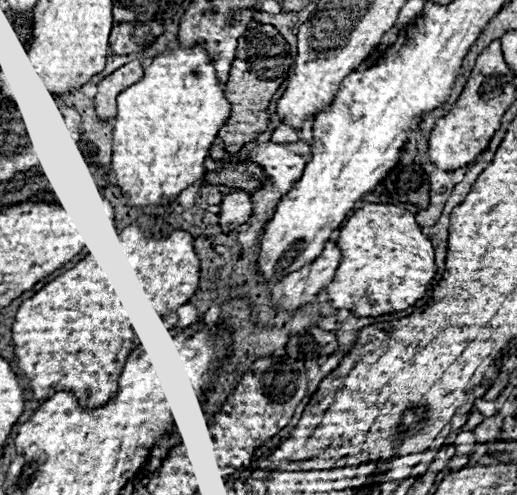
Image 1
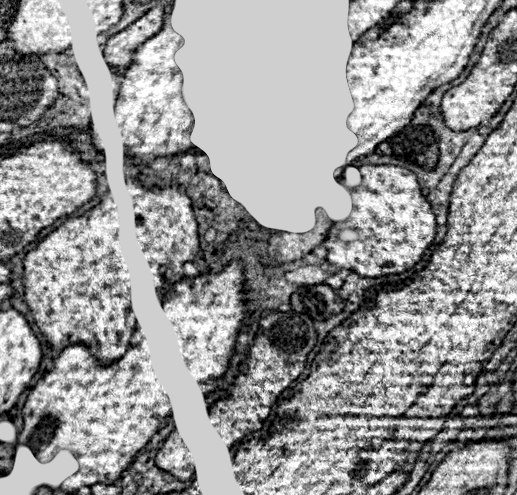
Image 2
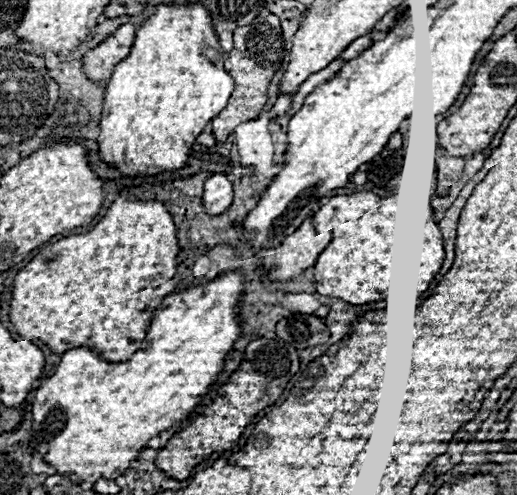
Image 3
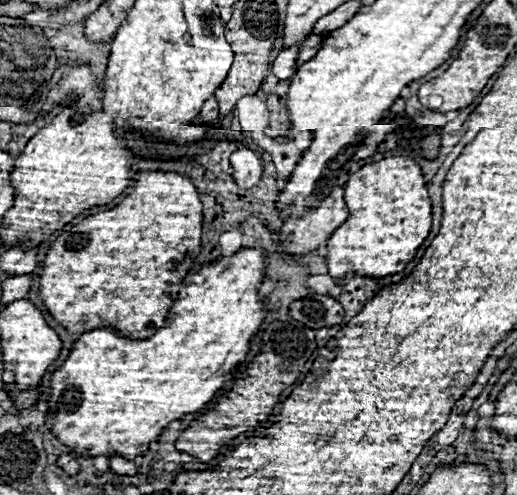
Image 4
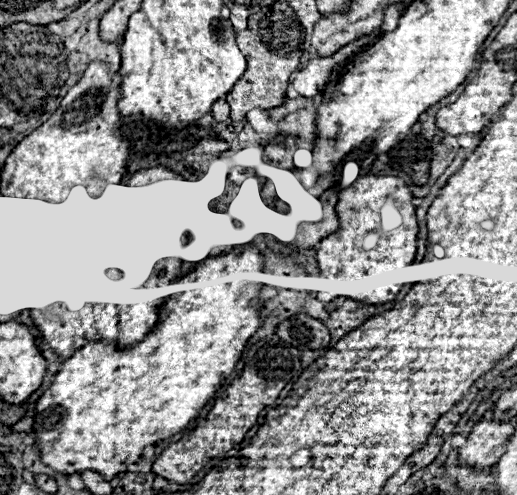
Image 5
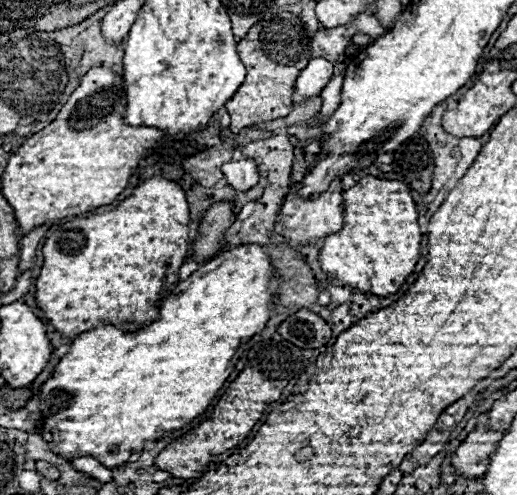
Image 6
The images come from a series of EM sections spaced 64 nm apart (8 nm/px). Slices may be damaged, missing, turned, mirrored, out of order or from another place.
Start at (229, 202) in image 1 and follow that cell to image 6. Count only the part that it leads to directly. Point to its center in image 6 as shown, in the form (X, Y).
(243, 175)

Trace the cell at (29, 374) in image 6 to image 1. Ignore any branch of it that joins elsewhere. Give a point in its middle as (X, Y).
(0, 403)

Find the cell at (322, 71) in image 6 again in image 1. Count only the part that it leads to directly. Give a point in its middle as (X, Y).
(286, 134)

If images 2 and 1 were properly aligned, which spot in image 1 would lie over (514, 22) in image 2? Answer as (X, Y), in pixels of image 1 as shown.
(499, 51)

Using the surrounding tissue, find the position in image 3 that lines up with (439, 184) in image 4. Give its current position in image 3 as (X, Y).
(453, 223)

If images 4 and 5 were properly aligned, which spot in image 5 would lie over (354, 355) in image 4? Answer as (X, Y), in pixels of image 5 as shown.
(334, 378)

